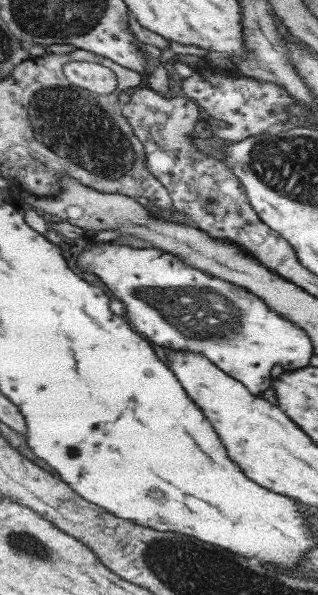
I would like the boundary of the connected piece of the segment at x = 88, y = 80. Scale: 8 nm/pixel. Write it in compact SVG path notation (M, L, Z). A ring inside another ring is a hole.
M74 61L65 64L65 75L71 83L107 95L118 88L118 78L111 68L94 62Z

